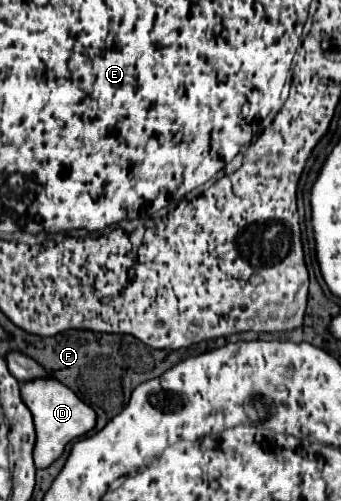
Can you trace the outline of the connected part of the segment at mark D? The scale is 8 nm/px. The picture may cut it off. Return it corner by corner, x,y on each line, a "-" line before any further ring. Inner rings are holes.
33,380
21,384
21,396
25,406
31,410
33,420
35,420
35,430
37,430
37,442
35,442
35,466
37,468
47,468
53,464
63,452
69,442
73,442
79,436
85,436
95,428
95,410
89,404
83,404
71,392
67,386
59,384
57,380

